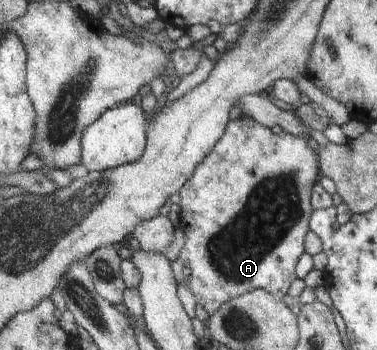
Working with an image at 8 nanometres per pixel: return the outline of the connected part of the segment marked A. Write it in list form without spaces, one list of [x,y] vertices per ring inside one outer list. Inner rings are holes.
[[[243,115],[238,120],[228,121],[222,137],[213,145],[212,150],[206,154],[206,158],[194,168],[192,176],[188,178],[188,181],[178,192],[178,196],[180,197],[180,202],[178,202],[180,206],[179,219],[181,229],[184,232],[184,246],[180,248],[176,260],[169,262],[170,270],[176,284],[185,286],[192,294],[194,302],[200,305],[208,316],[212,312],[216,312],[216,308],[220,304],[227,302],[230,298],[235,298],[236,296],[250,292],[250,290],[264,290],[271,296],[274,296],[276,300],[282,301],[290,283],[295,280],[294,264],[296,264],[296,260],[298,260],[300,254],[304,252],[303,239],[309,231],[308,218],[310,218],[311,214],[309,199],[312,186],[317,183],[316,176],[318,174],[316,156],[314,156],[312,143],[309,141],[298,136],[292,136],[292,134],[287,134],[283,131],[280,134],[272,134],[268,128],[257,124],[254,120],[246,118]],[[184,266],[190,272],[188,277],[184,277],[181,272]]]

